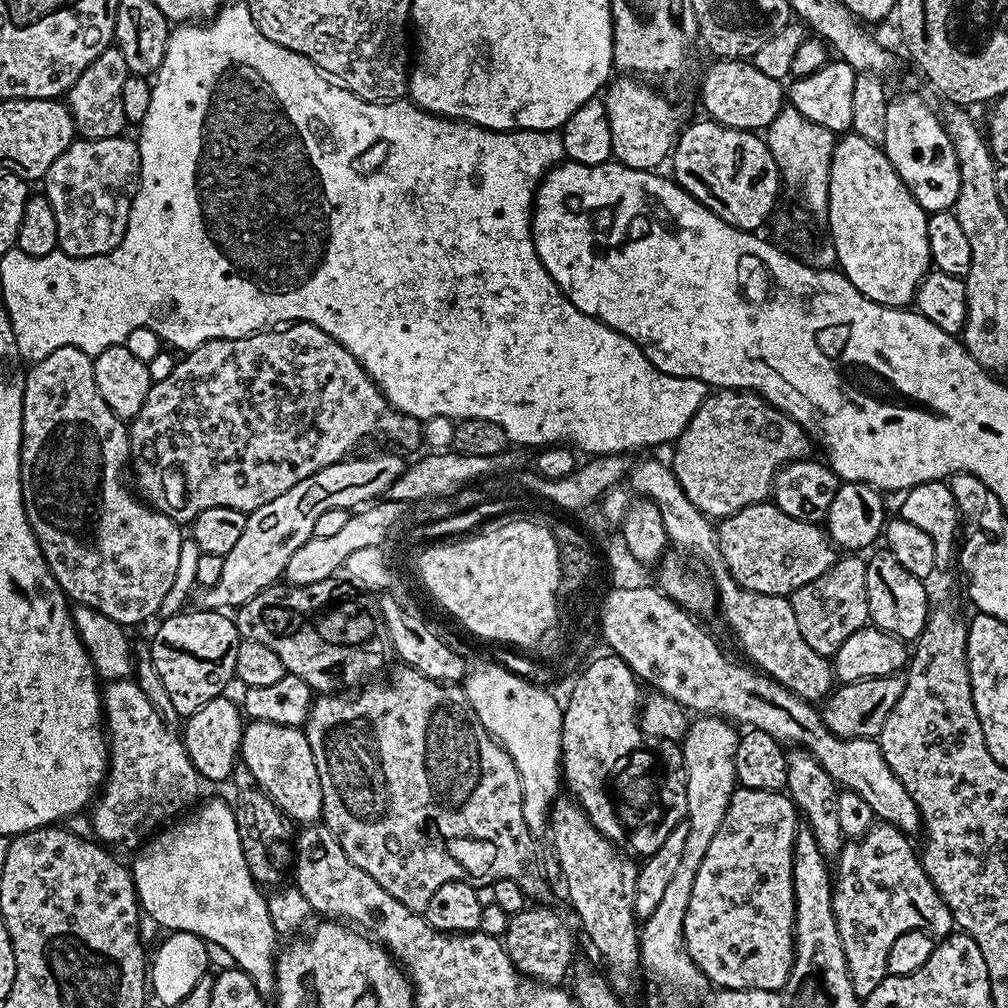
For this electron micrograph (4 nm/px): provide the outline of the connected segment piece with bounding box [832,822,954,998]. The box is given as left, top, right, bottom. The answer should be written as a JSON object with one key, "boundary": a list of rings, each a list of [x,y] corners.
{"boundary":[[[880,822],[859,840],[848,840],[834,864],[838,875],[832,905],[854,994],[861,998],[869,996],[888,975],[890,946],[894,946],[898,934],[918,930],[933,938],[944,938],[954,928],[952,911],[930,882],[917,849],[915,852],[908,840],[894,825]]]}

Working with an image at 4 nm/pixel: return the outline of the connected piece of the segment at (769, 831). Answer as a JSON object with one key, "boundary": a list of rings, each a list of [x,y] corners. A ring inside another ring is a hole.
{"boundary":[[[737,787],[735,794],[732,795],[732,801],[726,810],[726,818],[722,818],[722,826],[718,826],[718,834],[714,834],[714,842],[710,842],[710,847],[706,849],[706,858],[702,858],[702,866],[698,866],[698,878],[694,878],[694,890],[690,890],[690,906],[686,910],[686,922],[684,923],[684,944],[688,947],[690,958],[694,958],[696,965],[704,971],[704,976],[717,989],[761,988],[771,992],[780,992],[783,984],[789,983],[796,934],[796,895],[792,877],[792,855],[794,854],[797,827],[798,809],[792,803],[791,796],[783,791],[767,792],[766,790]]]}

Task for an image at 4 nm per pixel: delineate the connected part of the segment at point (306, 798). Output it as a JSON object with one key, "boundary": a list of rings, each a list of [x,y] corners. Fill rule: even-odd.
{"boundary":[[[249,719],[244,726],[244,737],[240,743],[239,759],[254,774],[256,783],[265,794],[277,805],[285,817],[293,816],[300,822],[316,822],[322,816],[322,786],[318,782],[318,770],[310,742],[299,727],[275,724],[272,721]]]}

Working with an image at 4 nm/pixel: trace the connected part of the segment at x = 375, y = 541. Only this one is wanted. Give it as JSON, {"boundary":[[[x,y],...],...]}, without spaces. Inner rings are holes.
{"boundary":[[[380,500],[360,511],[351,513],[345,526],[327,538],[312,537],[303,543],[294,552],[293,557],[287,562],[284,578],[289,585],[312,585],[331,579],[345,565],[347,558],[362,548],[381,547],[388,532],[393,528],[394,522],[405,512],[406,506],[399,500]]]}

